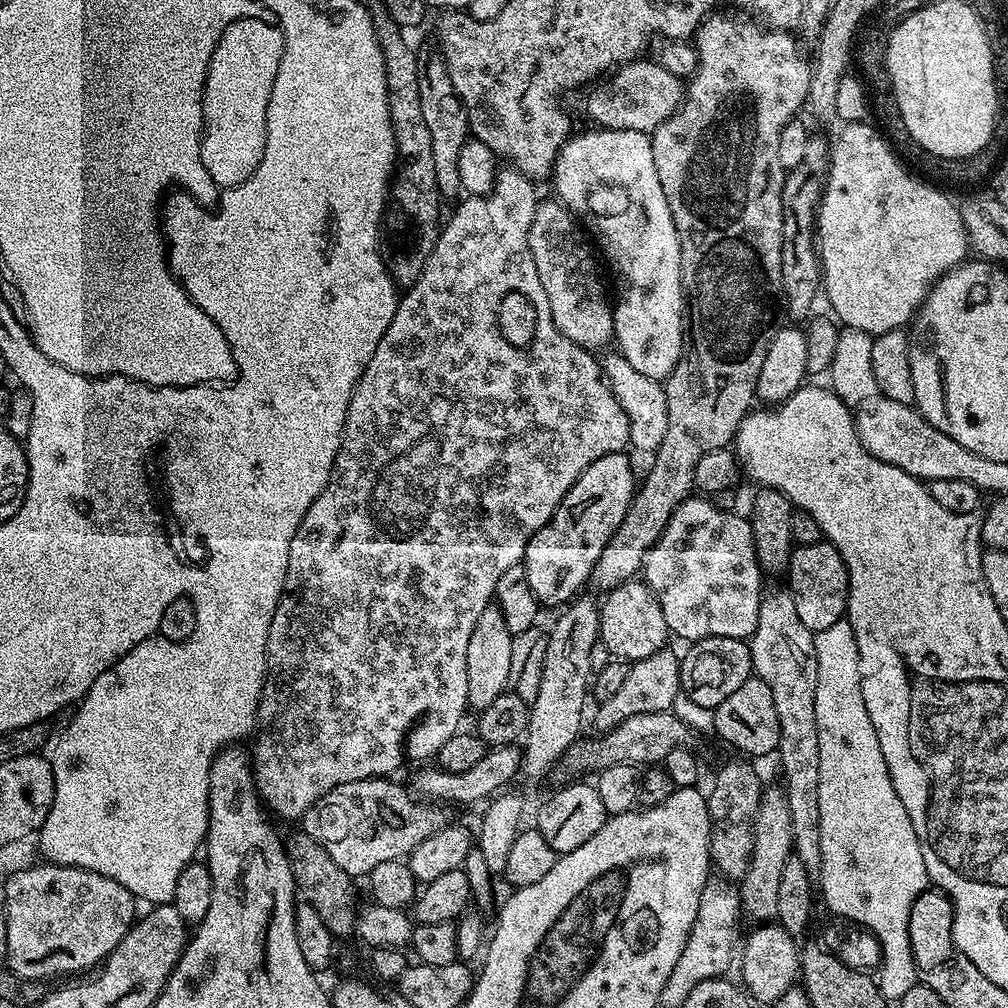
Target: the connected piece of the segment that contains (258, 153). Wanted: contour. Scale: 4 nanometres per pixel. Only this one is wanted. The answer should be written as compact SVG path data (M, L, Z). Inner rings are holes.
M242 18L230 22L218 38L207 66L206 82L203 84L203 130L200 135L199 154L202 166L220 189L233 188L250 178L261 164L268 137L269 96L277 77L278 64L284 53L284 31L274 22L266 23L260 18Z

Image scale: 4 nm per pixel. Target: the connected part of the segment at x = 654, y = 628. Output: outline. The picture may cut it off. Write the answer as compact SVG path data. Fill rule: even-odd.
M633 578L622 582L611 588L603 599L599 601L599 643L605 644L613 657L624 662L635 662L650 658L650 654L662 650L669 643L670 633L666 618L662 618L662 606L658 606L658 598L654 598L643 579Z

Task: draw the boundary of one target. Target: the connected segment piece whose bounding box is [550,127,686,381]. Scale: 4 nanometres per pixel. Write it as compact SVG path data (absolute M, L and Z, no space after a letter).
M597 127L597 128L596 128L596 129L595 129L595 130L593 130L593 131L594 131L594 132L584 132L584 133L582 133L582 134L581 134L581 136L579 136L579 134L576 134L576 135L573 135L573 136L572 136L572 137L571 137L571 138L569 138L569 139L568 139L568 140L567 140L567 141L566 141L566 142L565 142L565 144L564 144L564 145L563 145L563 146L562 146L562 147L561 147L561 148L560 148L560 153L558 153L558 155L556 155L556 166L555 166L555 169L554 169L554 171L553 171L553 173L552 173L552 175L551 175L551 177L550 177L550 180L551 180L551 183L553 183L553 182L554 182L554 183L556 183L556 192L554 192L554 196L555 196L555 199L557 199L557 200L559 200L559 201L560 201L560 203L562 203L562 204L565 204L565 206L567 206L567 207L568 207L568 208L571 208L571 209L572 209L572 211L573 211L573 213L575 213L575 215L576 215L576 216L577 216L577 217L579 217L579 219L580 219L580 220L581 220L581 221L583 221L583 223L584 223L584 224L585 224L585 225L587 225L587 227L588 227L588 228L589 228L589 229L590 229L590 232L591 232L591 228L590 228L590 227L592 227L592 232L593 232L593 233L592 233L592 232L591 232L591 235L592 235L592 236L593 236L593 237L594 237L594 240L595 240L595 236L594 236L594 235L596 235L596 240L597 240L597 241L596 241L596 240L595 240L595 243L596 243L596 244L597 244L597 245L598 245L598 248L599 248L599 244L598 244L598 243L600 243L600 248L601 248L601 249L600 249L600 248L599 248L599 251L600 251L600 252L601 252L601 253L602 253L602 256L603 256L603 252L602 252L602 251L604 251L604 256L605 256L605 257L604 257L604 256L603 256L603 259L604 259L604 260L605 260L605 261L606 261L606 264L607 264L607 260L606 260L606 259L608 259L608 264L609 264L609 266L610 266L610 267L612 267L612 268L613 268L613 270L614 270L614 271L616 271L616 272L617 272L617 274L618 274L618 275L620 275L620 293L618 293L618 294L617 294L617 296L616 296L616 293L615 293L615 296L614 296L614 307L613 307L613 310L612 310L612 317L613 317L613 318L614 318L614 330L615 330L615 331L616 331L616 335L615 335L615 337L614 337L614 340L615 340L615 343L616 343L616 344L617 344L617 345L618 345L618 350L619 350L619 351L620 351L620 352L621 352L621 353L622 353L622 355L623 355L623 356L624 356L624 357L625 357L625 358L626 358L626 362L630 362L630 366L634 366L634 370L638 370L638 371L639 371L639 372L641 372L641 374L646 374L646 375L647 375L647 376L649 376L649 377L650 377L650 378L654 378L654 379L655 379L655 380L659 380L659 381L663 381L663 380L664 380L664 379L665 379L665 377L667 377L667 375L668 375L668 373L669 373L669 371L670 371L670 370L671 370L671 369L673 369L673 368L675 368L675 367L676 367L676 365L677 365L677 364L679 364L679 363L680 363L680 361L681 361L681 359L682 359L682 343L681 343L681 344L680 344L680 335L682 335L682 334L683 334L683 332L684 332L684 335L685 335L685 332L686 332L686 297L685 297L685 295L684 295L684 281L683 281L683 280L681 280L681 278L680 278L680 239L679 239L679 238L678 238L678 230L677 230L677 229L676 229L676 227L675 227L675 226L674 226L674 218L673 218L673 217L672 217L672 215L671 215L671 214L670 214L670 202L666 202L666 194L662 194L662 182L658 182L658 170L657 170L657 169L656 169L656 168L655 168L655 166L654 166L654 150L653 150L653 149L652 149L652 138L651 138L651 135L649 135L649 133L647 133L647 132L639 132L639 131L638 131L638 130L626 130L626 129L608 129L608 128L602 128L602 127Z

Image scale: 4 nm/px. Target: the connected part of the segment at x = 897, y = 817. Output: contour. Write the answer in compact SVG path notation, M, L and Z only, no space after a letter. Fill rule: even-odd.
M845 618L834 622L834 626L826 626L826 630L814 635L814 654L818 658L818 686L814 686L814 718L818 722L818 815L822 818L822 866L818 877L818 892L824 895L824 904L833 912L833 917L867 928L876 936L880 944L883 959L878 965L878 983L885 1001L898 1002L906 990L918 983L916 959L912 953L910 942L910 910L923 892L929 887L930 881L926 862L922 858L922 846L918 842L918 834L914 834L914 822L910 822L910 814L906 814L906 806L902 806L902 798L894 790L894 782L890 782L890 774L886 766L886 758L882 758L882 746L878 746L878 734L874 730L874 722L870 722L870 714L866 714L866 702L862 698L862 682L858 670L858 642L854 638L854 630Z

